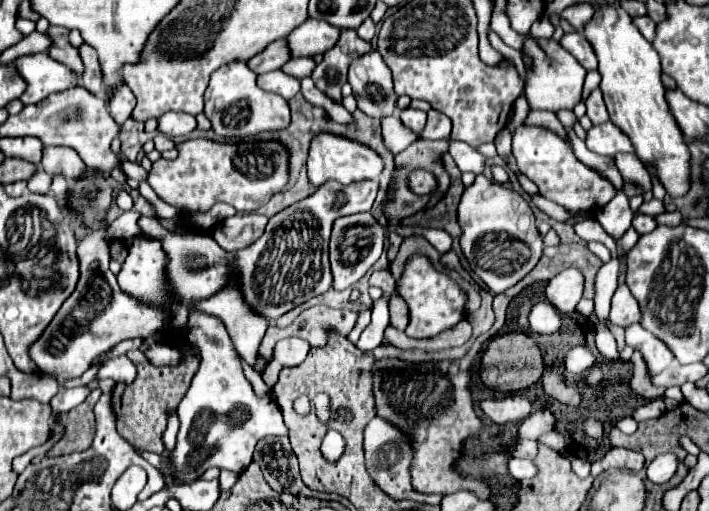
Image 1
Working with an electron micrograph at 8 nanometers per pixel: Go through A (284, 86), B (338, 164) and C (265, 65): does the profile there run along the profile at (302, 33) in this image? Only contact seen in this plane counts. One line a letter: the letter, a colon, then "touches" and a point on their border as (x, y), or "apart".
A: apart
B: apart
C: touches (288, 47)

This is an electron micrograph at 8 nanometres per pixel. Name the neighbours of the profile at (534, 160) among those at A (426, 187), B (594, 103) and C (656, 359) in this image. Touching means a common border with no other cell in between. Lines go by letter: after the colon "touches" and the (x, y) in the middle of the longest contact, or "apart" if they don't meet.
A: apart
B: apart
C: apart

